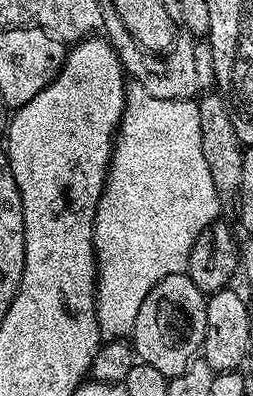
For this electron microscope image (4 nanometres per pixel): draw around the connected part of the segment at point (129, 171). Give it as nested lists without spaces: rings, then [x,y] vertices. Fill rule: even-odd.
[[[137,83],[126,86],[126,106],[122,119],[118,122],[118,132],[114,142],[114,154],[110,156],[110,169],[106,173],[106,187],[103,189],[98,206],[94,212],[94,259],[96,262],[96,319],[98,320],[98,336],[102,341],[121,341],[129,338],[134,331],[136,315],[140,315],[140,303],[168,275],[185,273],[188,267],[188,255],[192,251],[192,243],[212,221],[219,220],[223,212],[216,187],[212,187],[212,175],[208,171],[208,163],[204,160],[204,150],[200,147],[200,111],[197,100],[177,101],[176,99],[156,99],[156,95],[148,95]]]

